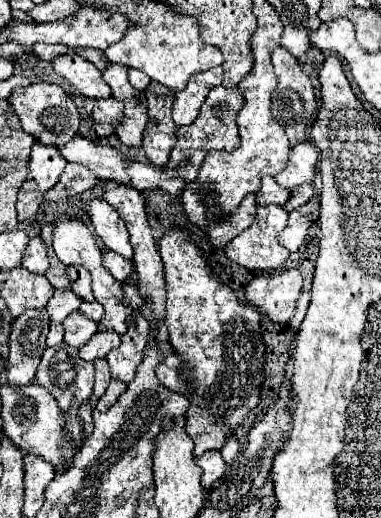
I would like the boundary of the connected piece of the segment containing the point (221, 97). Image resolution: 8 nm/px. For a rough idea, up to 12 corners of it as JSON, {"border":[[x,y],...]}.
{"border":[[214,88],[198,118],[176,128],[166,166],[196,180],[210,150],[240,144],[238,90]]}

